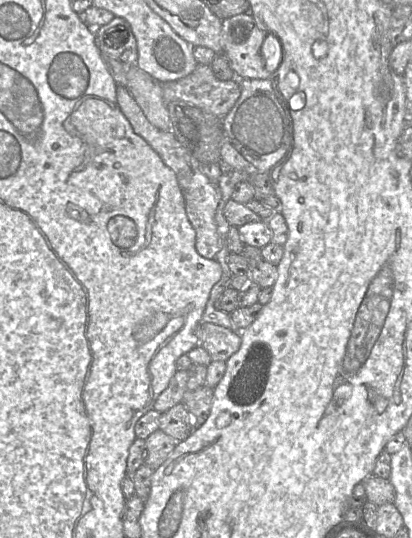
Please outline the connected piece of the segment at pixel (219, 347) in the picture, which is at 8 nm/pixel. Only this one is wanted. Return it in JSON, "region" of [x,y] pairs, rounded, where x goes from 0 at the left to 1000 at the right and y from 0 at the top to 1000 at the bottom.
{"region":[[[502,600],[488,604],[485,636],[515,671],[549,673],[585,641],[583,619],[544,606]]]}

